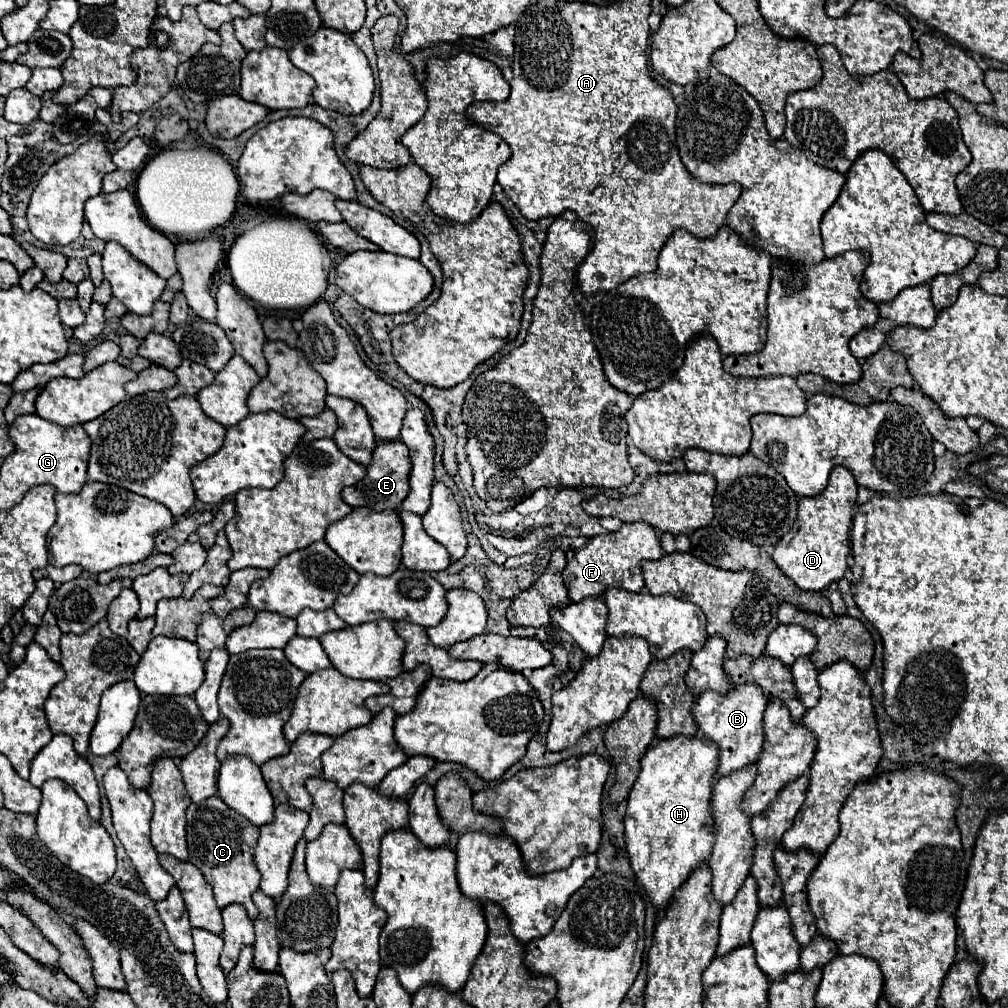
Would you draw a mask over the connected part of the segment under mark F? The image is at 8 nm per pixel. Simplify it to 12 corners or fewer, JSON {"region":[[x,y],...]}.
{"region":[[646,522],[594,536],[562,570],[570,600],[640,592],[660,558]]}

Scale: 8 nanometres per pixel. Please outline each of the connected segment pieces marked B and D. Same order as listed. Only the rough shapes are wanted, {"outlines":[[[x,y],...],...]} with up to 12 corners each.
{"outlines":[[[758,684],[708,690],[700,734],[720,748],[718,776],[758,760],[766,696]],[[836,466],[772,554],[798,588],[844,576],[854,476]]]}

